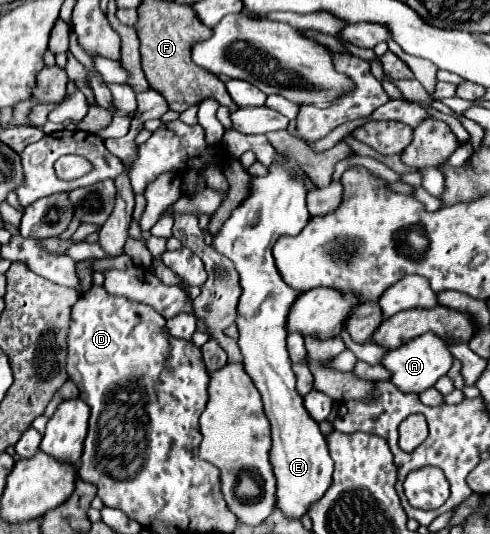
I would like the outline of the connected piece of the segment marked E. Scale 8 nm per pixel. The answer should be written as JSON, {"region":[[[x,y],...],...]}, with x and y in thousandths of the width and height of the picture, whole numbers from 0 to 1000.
{"region":[[[576,285],[563,288],[576,296],[576,303],[555,307],[543,330],[510,333],[506,367],[449,423],[433,461],[449,476],[465,479],[490,509],[494,554],[482,596],[490,622],[486,648],[498,667],[498,689],[518,712],[539,753],[539,772],[555,794],[551,865],[563,891],[567,948],[584,966],[612,970],[629,955],[629,944],[653,936],[653,929],[661,929],[669,918],[682,865],[669,850],[669,835],[661,831],[661,816],[649,794],[629,779],[616,757],[616,742],[604,734],[604,708],[584,655],[584,592],[608,547],[588,539],[563,506],[555,461],[580,438],[608,438],[633,401],[624,393],[624,322],[596,292]]]}

